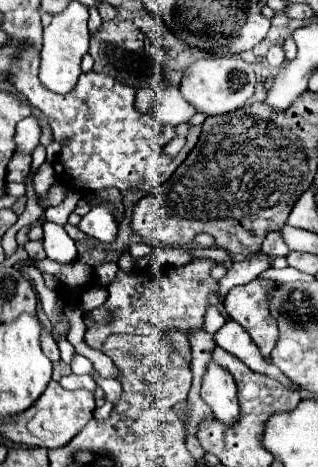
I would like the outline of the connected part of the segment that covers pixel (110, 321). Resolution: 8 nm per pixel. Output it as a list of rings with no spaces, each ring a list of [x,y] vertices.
[[[195,260],[187,266],[161,266],[145,270],[145,274],[125,274],[119,272],[115,282],[109,284],[107,302],[89,312],[97,324],[93,324],[85,342],[99,350],[103,340],[115,332],[127,334],[165,334],[171,328],[189,332],[203,326],[203,316],[209,306],[209,292],[217,292],[217,282],[211,278],[211,260]]]

